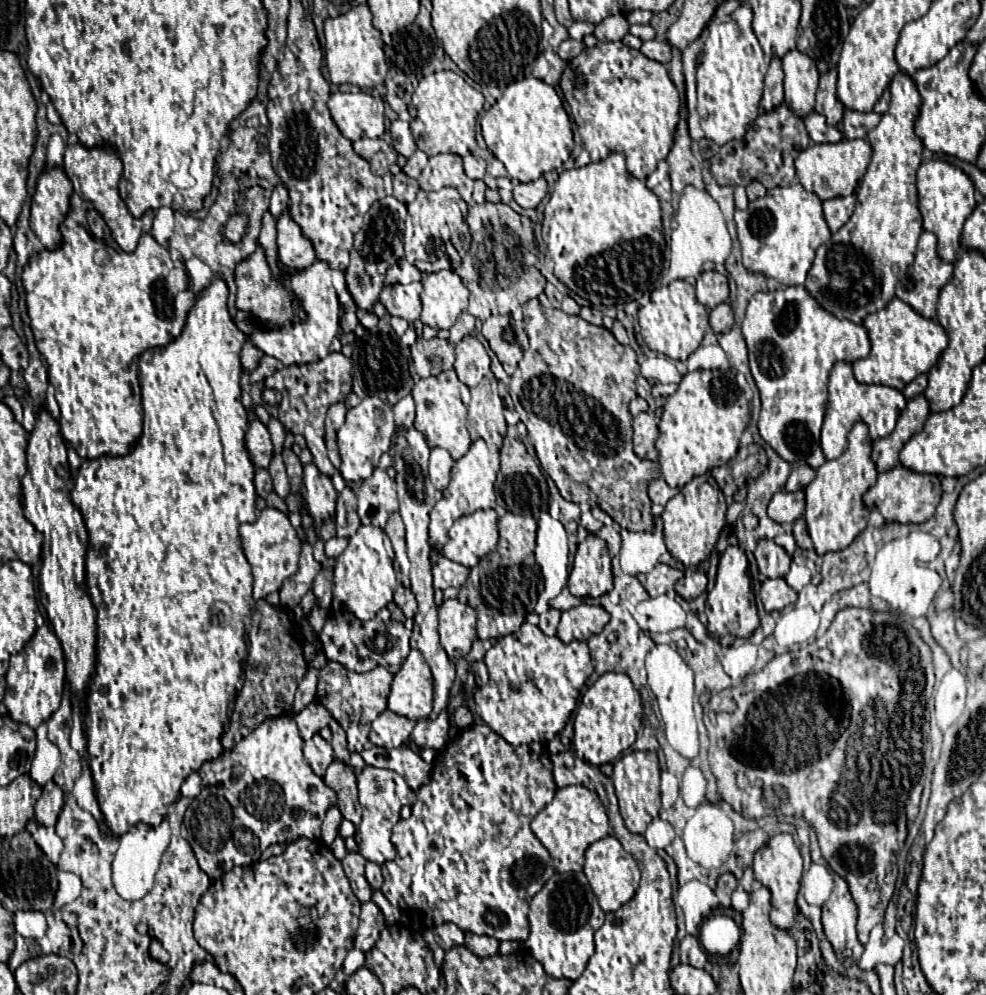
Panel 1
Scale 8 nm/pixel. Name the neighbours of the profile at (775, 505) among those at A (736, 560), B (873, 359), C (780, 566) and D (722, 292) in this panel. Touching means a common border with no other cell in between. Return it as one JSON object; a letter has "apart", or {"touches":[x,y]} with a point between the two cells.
{"A":"apart","B":"apart","C":"apart","D":"apart"}

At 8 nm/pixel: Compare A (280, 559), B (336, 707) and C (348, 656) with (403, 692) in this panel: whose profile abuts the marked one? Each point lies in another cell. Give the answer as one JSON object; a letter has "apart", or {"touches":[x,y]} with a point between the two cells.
{"A":"apart","B":{"touches":[389,691]},"C":{"touches":[406,657]}}

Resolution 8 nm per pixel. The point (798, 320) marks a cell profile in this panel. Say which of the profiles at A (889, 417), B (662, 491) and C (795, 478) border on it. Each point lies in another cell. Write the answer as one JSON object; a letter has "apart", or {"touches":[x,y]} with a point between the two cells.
{"A":{"touches":[826,405]},"B":"apart","C":{"touches":[806,465]}}

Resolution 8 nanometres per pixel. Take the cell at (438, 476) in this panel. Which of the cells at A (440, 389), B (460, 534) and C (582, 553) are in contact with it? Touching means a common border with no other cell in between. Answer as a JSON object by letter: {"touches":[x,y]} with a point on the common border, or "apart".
{"A":{"touches":[444,449]},"B":"apart","C":"apart"}

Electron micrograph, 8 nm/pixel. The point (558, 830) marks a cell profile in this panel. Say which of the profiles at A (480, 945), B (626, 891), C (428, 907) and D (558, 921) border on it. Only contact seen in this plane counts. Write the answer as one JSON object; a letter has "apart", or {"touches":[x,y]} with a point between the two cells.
{"A":"apart","B":{"touches":[589,845]},"C":{"touches":[536,835]},"D":{"touches":[569,871]}}

